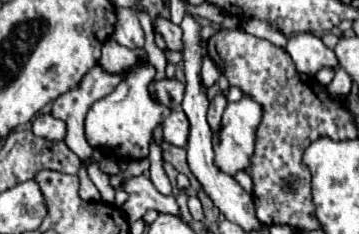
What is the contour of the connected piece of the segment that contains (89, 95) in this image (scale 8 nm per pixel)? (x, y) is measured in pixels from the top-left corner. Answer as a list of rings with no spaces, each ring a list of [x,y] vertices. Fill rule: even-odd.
[[[95,64],[83,78],[81,78],[81,82],[75,86],[75,88],[71,88],[71,90],[67,90],[65,94],[61,94],[59,98],[55,98],[53,100],[53,110],[51,110],[51,114],[55,116],[55,118],[61,118],[65,124],[67,124],[67,136],[65,136],[65,144],[83,160],[83,164],[85,164],[85,168],[87,168],[87,174],[89,174],[89,178],[93,180],[93,184],[97,186],[97,190],[101,192],[101,200],[103,202],[109,202],[109,204],[113,204],[113,196],[115,196],[115,190],[109,186],[109,176],[107,174],[103,174],[101,170],[99,170],[99,162],[93,158],[93,148],[87,144],[87,140],[85,140],[85,132],[83,132],[83,120],[85,120],[85,114],[87,114],[87,110],[89,110],[89,106],[93,104],[93,102],[97,102],[99,98],[103,98],[103,96],[107,96],[107,94],[111,94],[115,88],[117,88],[117,84],[119,82],[123,82],[125,80],[125,74],[113,74],[113,72],[107,72],[101,64]]]

